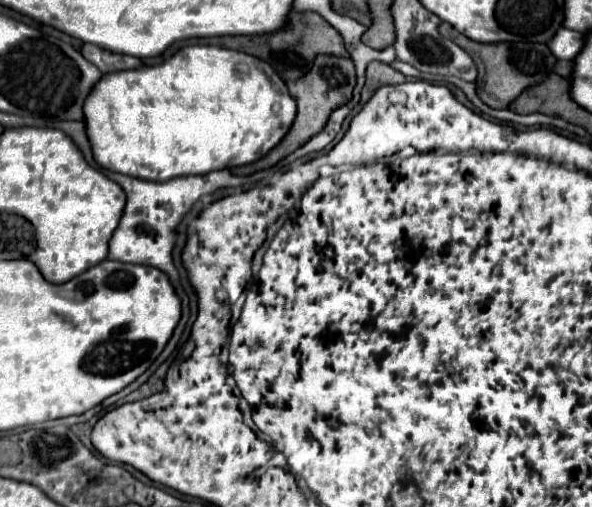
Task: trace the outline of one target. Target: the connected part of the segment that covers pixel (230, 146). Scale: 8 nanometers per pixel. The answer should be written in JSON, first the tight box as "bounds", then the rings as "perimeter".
{"bounds":[84,45,294,181],"perimeter":[[[190,45],[160,65],[102,75],[84,103],[94,161],[148,181],[252,163],[284,139],[294,117],[294,99],[266,61],[216,45]]]}

